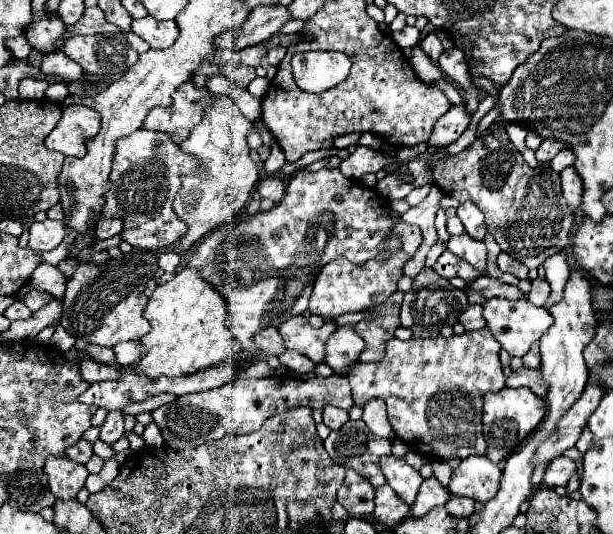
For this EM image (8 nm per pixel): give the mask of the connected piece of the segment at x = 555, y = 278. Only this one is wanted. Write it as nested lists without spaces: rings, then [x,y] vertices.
[[[559,251],[559,253],[551,255],[549,259],[545,259],[543,267],[545,267],[546,271],[545,279],[551,285],[551,295],[549,295],[547,303],[545,303],[545,307],[549,307],[551,303],[561,299],[565,281],[569,277],[569,265],[567,265],[567,259],[565,259],[565,251]]]

